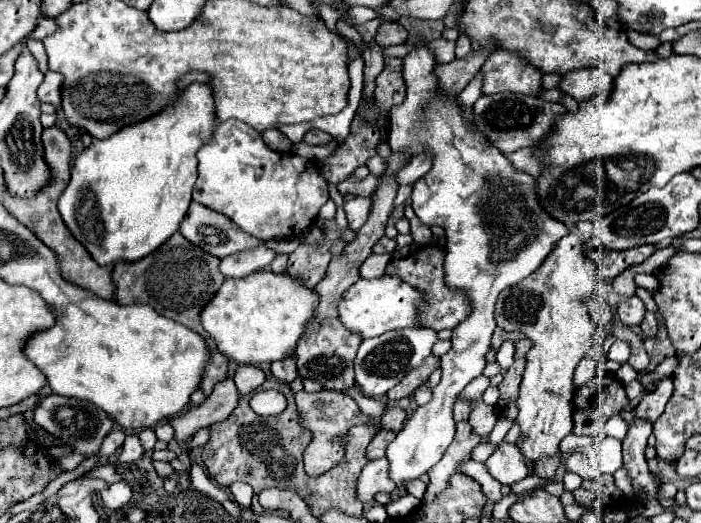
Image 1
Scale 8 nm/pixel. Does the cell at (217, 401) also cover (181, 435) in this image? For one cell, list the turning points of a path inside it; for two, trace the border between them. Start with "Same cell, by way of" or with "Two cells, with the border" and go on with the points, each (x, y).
Same cell, by way of (195, 414)

